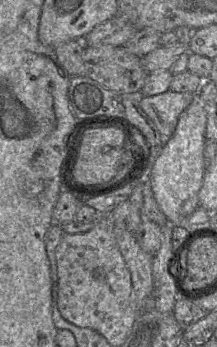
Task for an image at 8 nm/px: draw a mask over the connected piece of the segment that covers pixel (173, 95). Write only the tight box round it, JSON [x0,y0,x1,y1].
[140,90,194,145]

